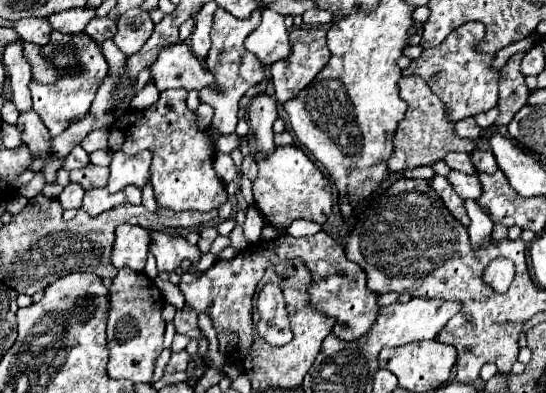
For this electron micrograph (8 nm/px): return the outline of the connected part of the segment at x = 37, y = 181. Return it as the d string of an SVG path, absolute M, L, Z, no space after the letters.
M38 171L36 175L34 175L34 179L28 183L28 185L24 185L24 187L20 187L18 191L24 195L24 197L28 197L28 199L32 199L32 197L36 197L38 193L40 193L40 189L44 187L44 175Z

